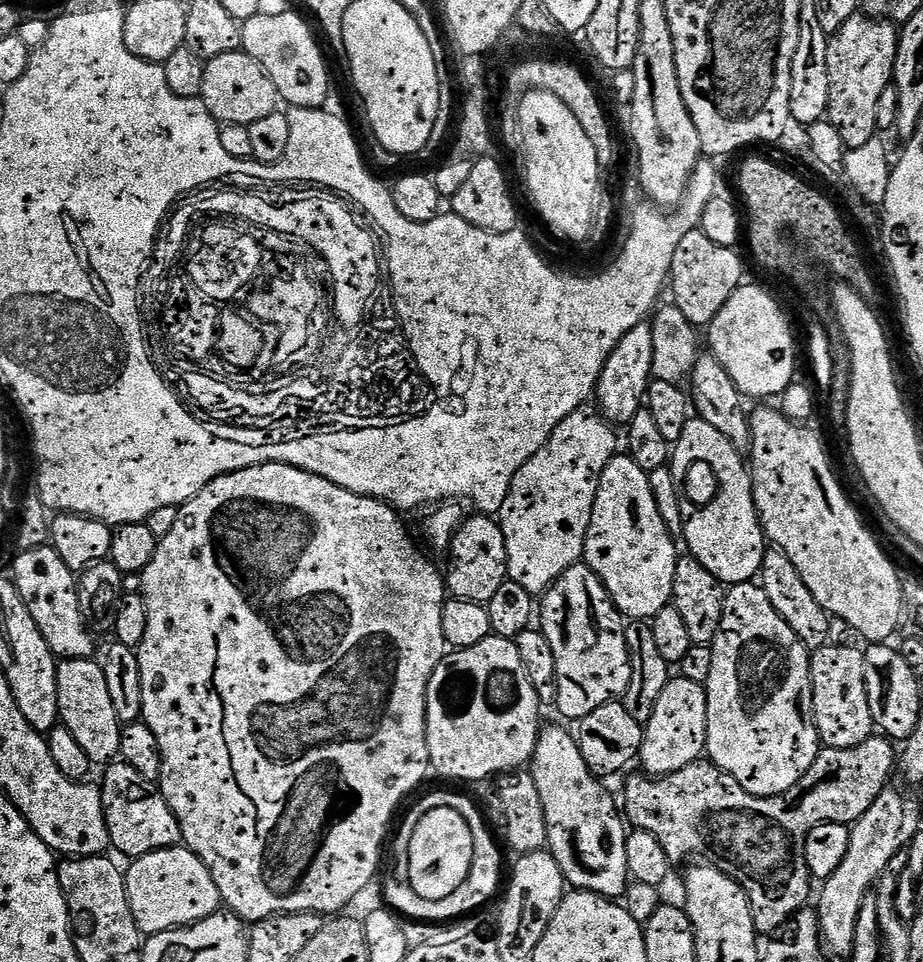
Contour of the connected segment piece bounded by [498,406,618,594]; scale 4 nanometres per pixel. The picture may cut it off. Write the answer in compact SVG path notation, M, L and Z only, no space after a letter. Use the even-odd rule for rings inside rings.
M585 406L574 410L550 434L548 441L522 466L514 478L508 501L504 503L498 523L504 529L508 555L508 580L533 594L544 594L566 570L581 563L588 527L592 521L598 486L606 466L617 455L617 429L595 407Z

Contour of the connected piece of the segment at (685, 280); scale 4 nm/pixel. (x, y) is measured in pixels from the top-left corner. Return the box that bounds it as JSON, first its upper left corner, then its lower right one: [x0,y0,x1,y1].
[670,231,745,326]

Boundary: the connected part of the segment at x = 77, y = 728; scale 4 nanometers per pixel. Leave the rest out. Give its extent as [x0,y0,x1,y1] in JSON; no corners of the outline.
[56,659,122,766]

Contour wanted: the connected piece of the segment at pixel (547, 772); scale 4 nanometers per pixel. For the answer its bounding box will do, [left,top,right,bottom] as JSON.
[530,727,630,898]

